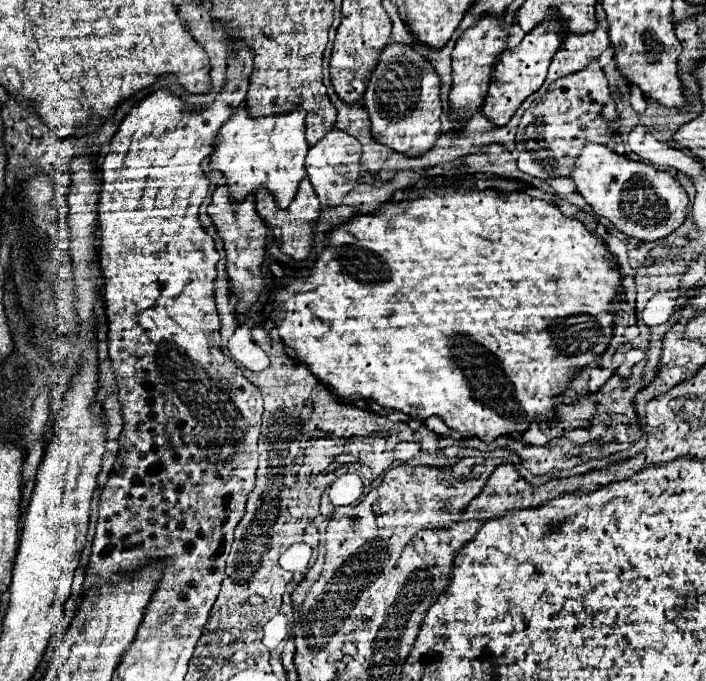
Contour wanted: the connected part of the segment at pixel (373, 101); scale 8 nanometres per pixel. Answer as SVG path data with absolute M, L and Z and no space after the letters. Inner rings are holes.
M390 43L382 51L364 93L364 105L372 121L372 137L408 157L418 157L428 151L442 133L440 77L418 51L404 43Z

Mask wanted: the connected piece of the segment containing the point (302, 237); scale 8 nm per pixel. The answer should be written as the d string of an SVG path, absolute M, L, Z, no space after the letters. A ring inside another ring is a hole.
M308 177L302 179L302 183L300 183L300 187L298 187L298 193L294 195L294 199L292 199L292 203L290 203L288 209L276 207L276 199L272 199L272 195L268 195L268 191L256 191L254 197L256 197L256 211L258 211L258 215L272 227L272 235L274 235L276 241L280 243L280 249L282 249L286 255L290 255L290 257L294 257L294 259L298 259L298 261L306 259L308 253L310 253L310 245L312 245L314 221L316 221L318 215L320 215L320 203L318 203L318 199L316 199L316 193L312 191L310 179L308 179Z

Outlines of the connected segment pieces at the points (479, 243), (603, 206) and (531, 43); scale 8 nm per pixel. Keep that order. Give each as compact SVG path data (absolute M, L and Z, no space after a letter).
M470 187L470 189L458 189L454 191L452 195L444 193L444 195L424 195L424 197L416 197L416 199L404 199L404 201L386 201L382 203L374 213L356 213L352 215L348 221L340 223L340 225L334 225L330 231L326 231L326 247L322 249L322 253L318 255L314 267L310 269L310 275L308 277L284 277L284 281L288 281L286 287L276 287L274 291L274 309L270 311L270 319L274 321L276 329L278 329L278 335L282 339L282 343L292 349L296 353L296 357L324 383L328 383L330 387L334 387L344 399L352 399L352 401L358 401L358 399L368 399L368 401L374 401L386 409L394 409L394 411L402 411L406 415L412 415L412 417L418 417L418 419L428 419L430 415L438 415L450 429L458 431L460 435L464 437L478 437L486 443L494 441L496 437L500 435L510 435L510 433L516 433L516 435L522 435L530 421L532 419L538 419L538 421L546 421L554 415L554 405L552 405L552 397L562 393L568 383L572 381L574 373L580 371L582 367L590 365L594 359L598 359L610 337L612 337L612 315L610 315L610 303L616 299L616 283L620 281L620 271L618 271L618 265L614 263L612 255L608 253L604 241L596 239L578 219L572 219L572 217L566 217L562 215L562 211L544 201L544 199L534 199L530 195L526 195L526 191L510 191L510 193L504 193L504 191L496 191L496 189L476 189L476 187Z
M586 143L572 167L572 179L588 205L628 237L656 241L670 235L686 219L688 195L670 173L618 155L606 145Z
M544 19L544 23L538 23L514 49L506 49L500 53L498 63L494 67L494 83L490 83L488 95L484 99L482 111L484 115L494 121L494 125L506 125L514 111L520 107L520 103L540 89L540 85L546 79L548 65L554 57L554 53L562 45L562 25L558 19Z

